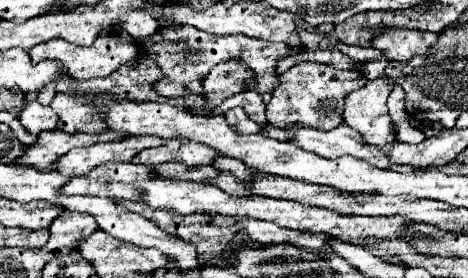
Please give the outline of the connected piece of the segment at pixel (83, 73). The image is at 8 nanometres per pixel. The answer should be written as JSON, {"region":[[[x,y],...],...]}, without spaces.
{"region":[[[109,33],[109,35],[99,35],[91,47],[77,47],[61,39],[45,41],[29,51],[33,63],[43,61],[43,59],[57,59],[65,65],[71,77],[83,81],[83,79],[93,79],[93,77],[109,77],[117,67],[125,65],[125,61],[131,61],[137,55],[137,45],[135,39],[127,33]]]}

